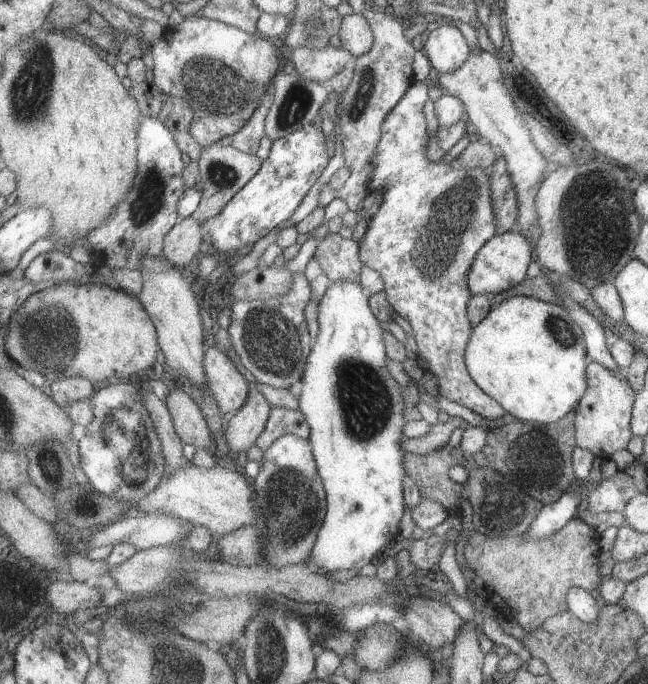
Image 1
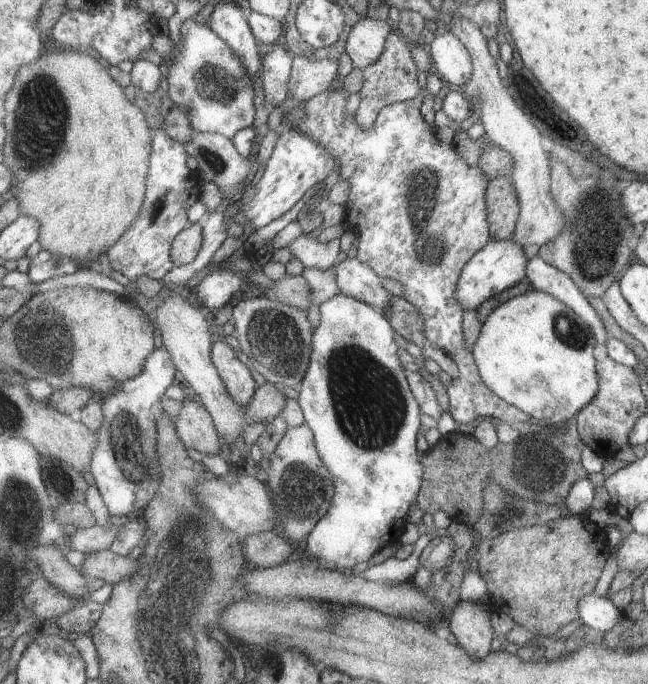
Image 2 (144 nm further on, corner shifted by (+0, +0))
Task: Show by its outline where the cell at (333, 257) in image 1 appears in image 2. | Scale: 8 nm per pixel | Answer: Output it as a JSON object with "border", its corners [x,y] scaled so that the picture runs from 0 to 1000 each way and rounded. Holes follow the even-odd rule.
{"border":[[[532,368],[517,392],[529,430],[582,447],[588,456],[603,447],[600,442],[606,430],[591,418],[591,406],[563,380],[554,380],[551,374],[542,377]]]}

